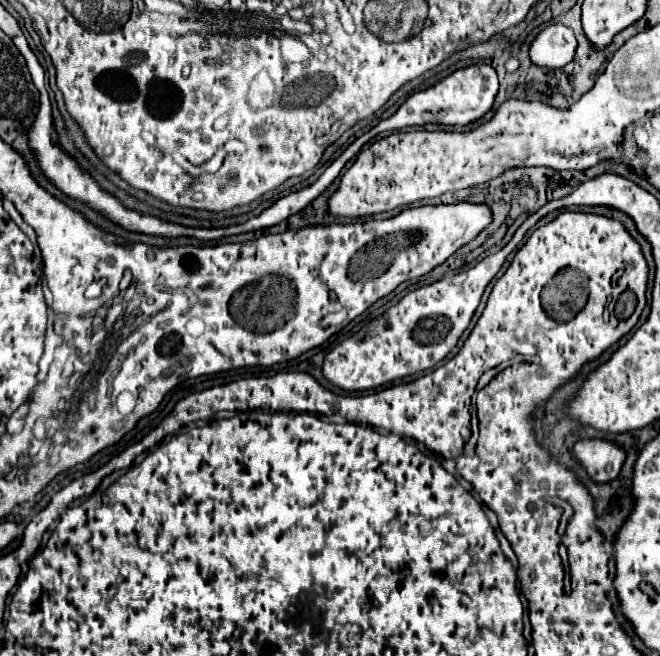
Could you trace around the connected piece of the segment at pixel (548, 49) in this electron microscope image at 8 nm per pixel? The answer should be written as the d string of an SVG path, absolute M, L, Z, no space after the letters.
M558 23L548 25L534 37L528 55L534 65L556 69L572 61L574 51L576 51L576 37L572 29Z

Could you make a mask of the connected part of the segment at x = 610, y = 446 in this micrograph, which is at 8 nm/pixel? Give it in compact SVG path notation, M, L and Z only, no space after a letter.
M582 439L574 445L574 455L598 483L616 479L626 459L626 451L618 443L606 439Z

